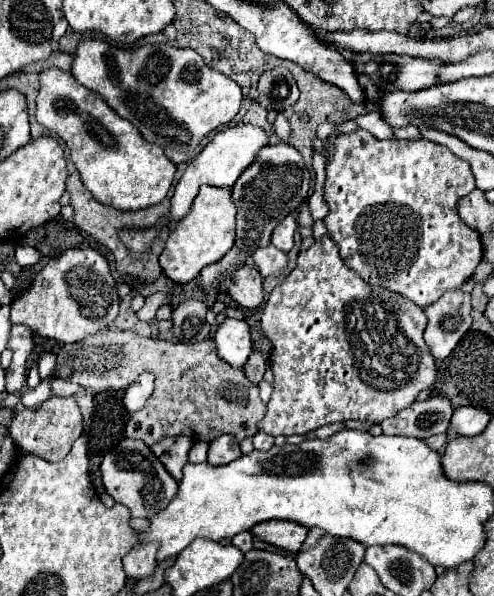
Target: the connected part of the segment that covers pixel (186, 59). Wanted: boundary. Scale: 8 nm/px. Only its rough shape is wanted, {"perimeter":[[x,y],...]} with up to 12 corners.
{"perimeter":[[170,44],[76,48],[72,74],[176,166],[236,82]]}

